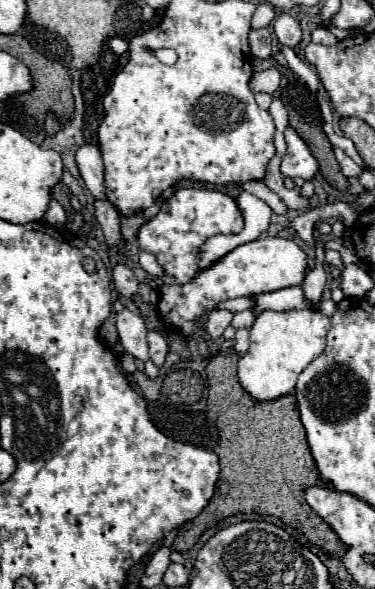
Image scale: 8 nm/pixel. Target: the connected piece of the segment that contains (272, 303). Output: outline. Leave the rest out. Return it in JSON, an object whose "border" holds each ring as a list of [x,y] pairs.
{"border":[[[290,286],[290,288],[276,290],[276,292],[258,294],[254,312],[256,314],[260,314],[262,310],[280,310],[282,312],[282,310],[298,310],[298,308],[310,308],[310,306],[314,306],[314,304],[304,298],[302,288]]]}

